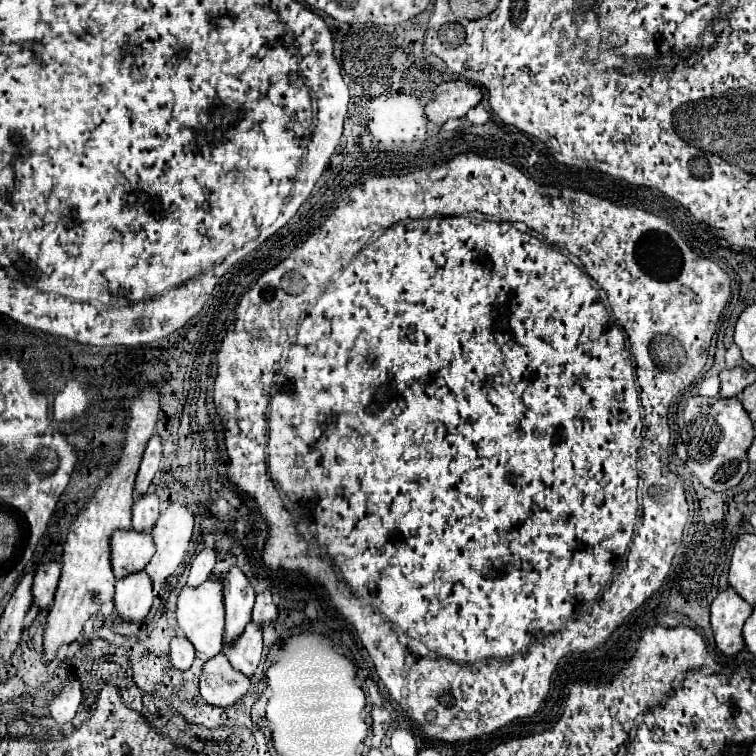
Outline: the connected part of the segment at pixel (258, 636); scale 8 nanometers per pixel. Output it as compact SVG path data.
M250 622L248 628L244 628L242 636L238 636L238 640L230 646L224 644L222 648L224 656L230 660L232 668L236 668L238 672L252 676L260 656L262 656L262 630L258 624Z

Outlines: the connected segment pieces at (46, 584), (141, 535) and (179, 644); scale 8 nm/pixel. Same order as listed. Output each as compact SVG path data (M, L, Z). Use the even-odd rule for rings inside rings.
M50 560L42 566L38 566L36 570L36 578L34 578L34 602L40 608L48 608L54 600L54 592L56 592L56 584L60 580L60 562Z
M132 528L114 530L110 538L110 564L114 576L122 578L144 570L154 552L156 548L150 532L134 532Z
M178 634L172 638L172 650L170 650L170 658L172 658L172 664L174 668L178 670L188 670L194 662L194 646L190 644L190 640L186 640L186 636Z

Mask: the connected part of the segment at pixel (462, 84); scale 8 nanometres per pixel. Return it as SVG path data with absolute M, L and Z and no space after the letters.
M450 80L434 90L432 100L426 104L426 118L434 124L444 124L450 118L466 116L480 100L480 86L466 80Z

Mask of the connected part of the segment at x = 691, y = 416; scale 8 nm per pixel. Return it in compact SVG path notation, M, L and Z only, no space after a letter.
M692 396L678 404L680 440L678 458L696 474L696 478L714 492L724 492L740 484L748 472L746 452L754 440L754 424L738 398L700 398Z

